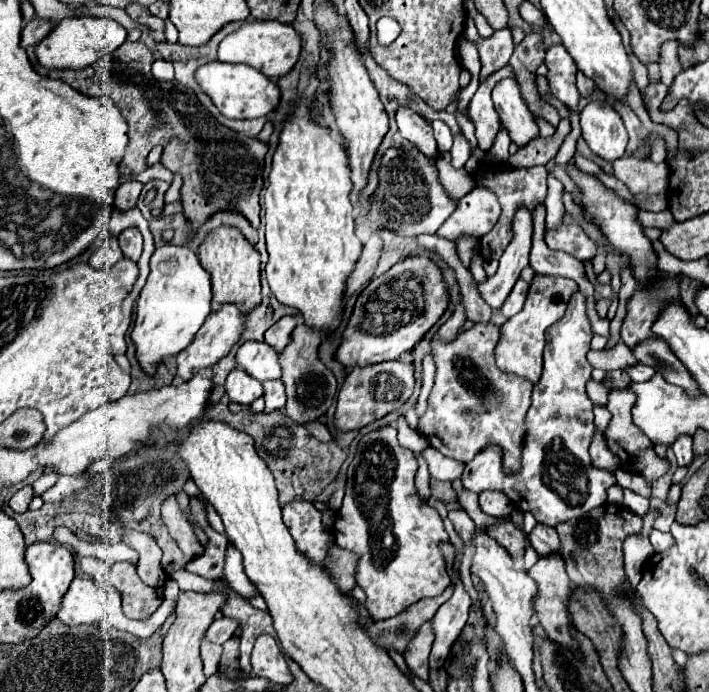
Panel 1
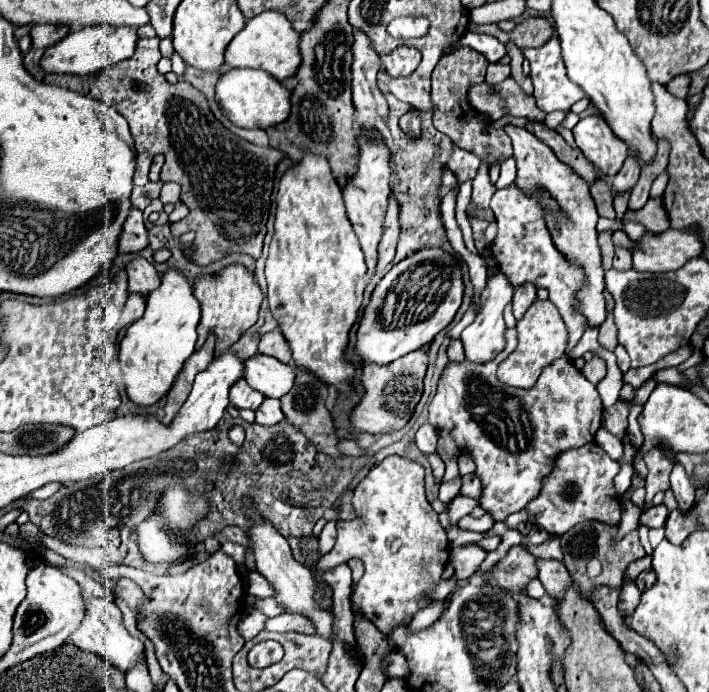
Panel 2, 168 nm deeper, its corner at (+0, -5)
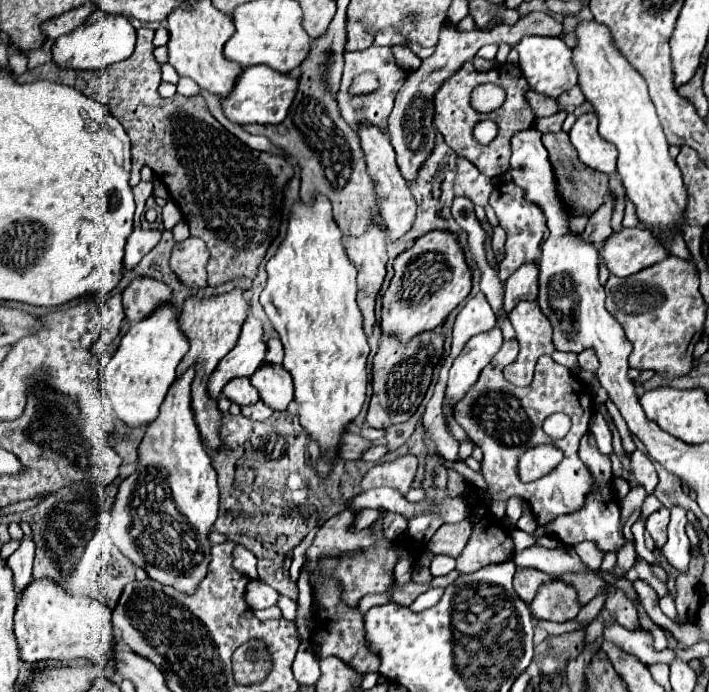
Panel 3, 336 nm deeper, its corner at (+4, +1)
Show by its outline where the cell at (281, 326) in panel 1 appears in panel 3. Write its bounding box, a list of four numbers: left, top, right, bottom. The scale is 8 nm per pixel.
[266,339,282,363]

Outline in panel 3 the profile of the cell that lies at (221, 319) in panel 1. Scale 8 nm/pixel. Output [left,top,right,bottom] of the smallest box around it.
[110,369,218,593]

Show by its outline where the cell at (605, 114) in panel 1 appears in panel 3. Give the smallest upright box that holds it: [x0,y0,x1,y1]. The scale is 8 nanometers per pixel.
[568,113,616,175]

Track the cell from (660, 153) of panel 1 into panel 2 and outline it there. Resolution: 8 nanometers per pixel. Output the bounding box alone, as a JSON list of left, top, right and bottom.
[666,75,688,97]

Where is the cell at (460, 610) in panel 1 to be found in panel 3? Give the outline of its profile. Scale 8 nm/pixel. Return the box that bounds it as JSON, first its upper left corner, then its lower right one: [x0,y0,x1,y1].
[430,555,456,577]

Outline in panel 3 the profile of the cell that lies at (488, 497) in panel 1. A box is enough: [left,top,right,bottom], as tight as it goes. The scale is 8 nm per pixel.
[428,517,470,557]

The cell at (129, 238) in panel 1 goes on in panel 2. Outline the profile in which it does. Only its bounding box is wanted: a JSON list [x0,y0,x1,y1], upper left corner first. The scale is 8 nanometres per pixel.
[128,255,160,295]

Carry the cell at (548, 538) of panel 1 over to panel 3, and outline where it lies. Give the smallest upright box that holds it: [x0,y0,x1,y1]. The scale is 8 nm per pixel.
[530,581,580,623]

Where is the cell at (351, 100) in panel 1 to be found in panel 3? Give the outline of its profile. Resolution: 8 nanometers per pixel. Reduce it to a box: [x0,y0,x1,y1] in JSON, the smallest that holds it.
[344,225,388,337]

